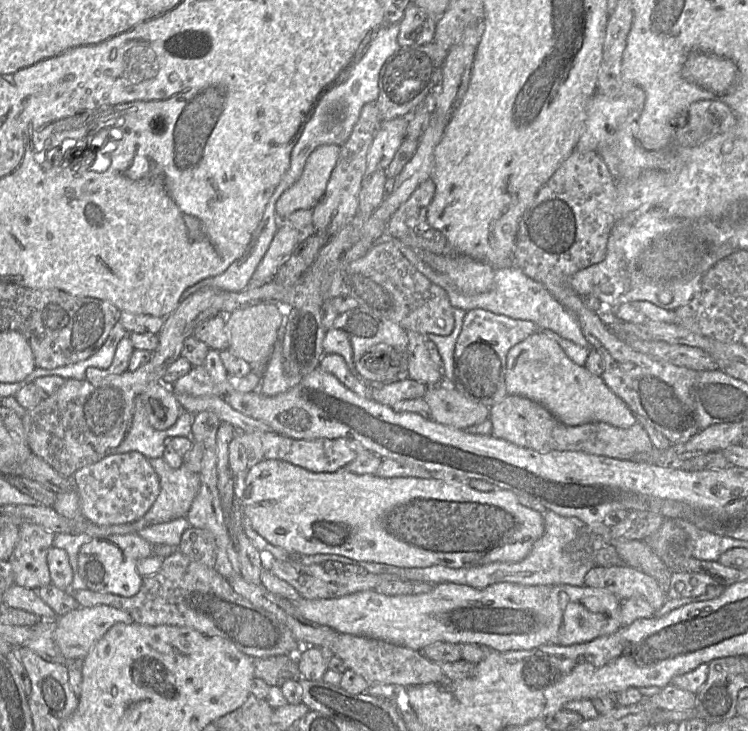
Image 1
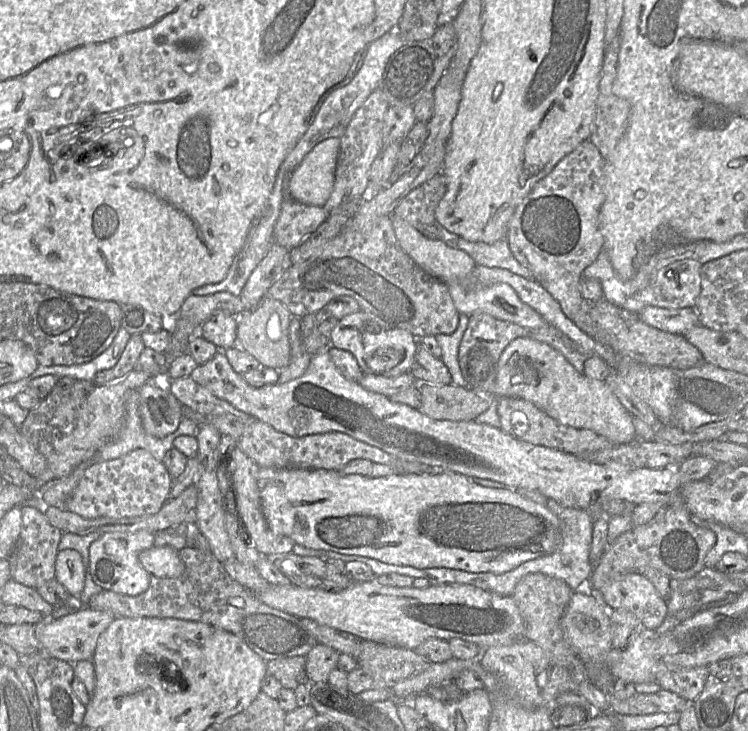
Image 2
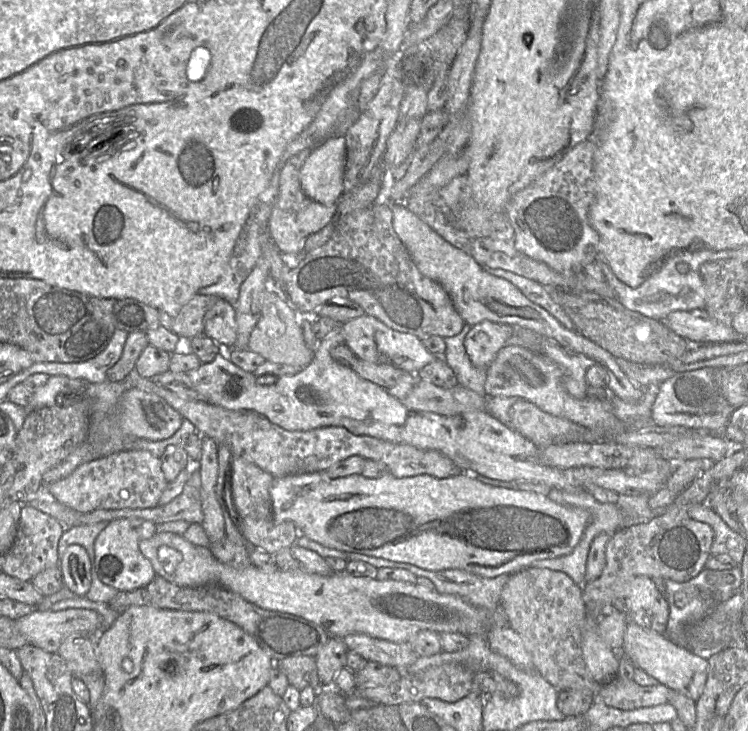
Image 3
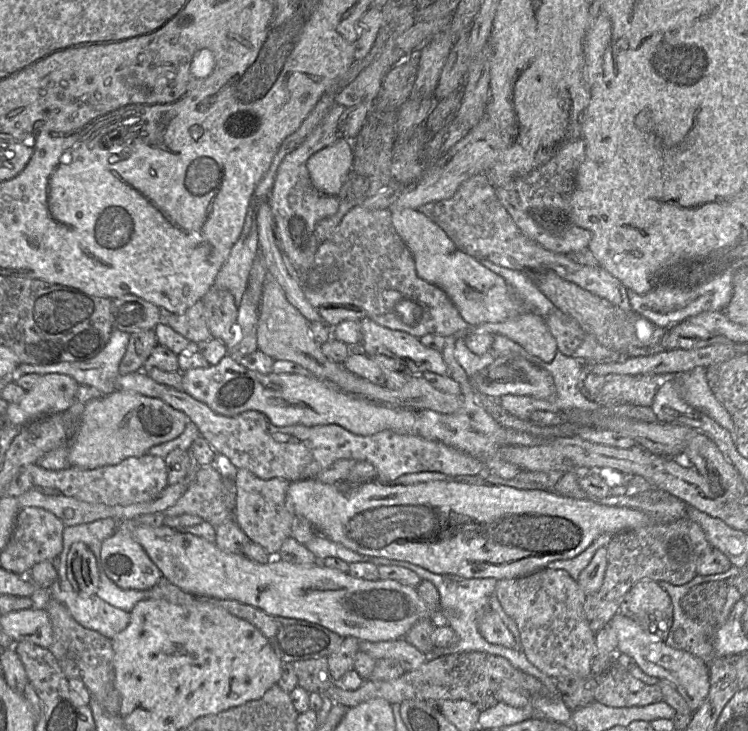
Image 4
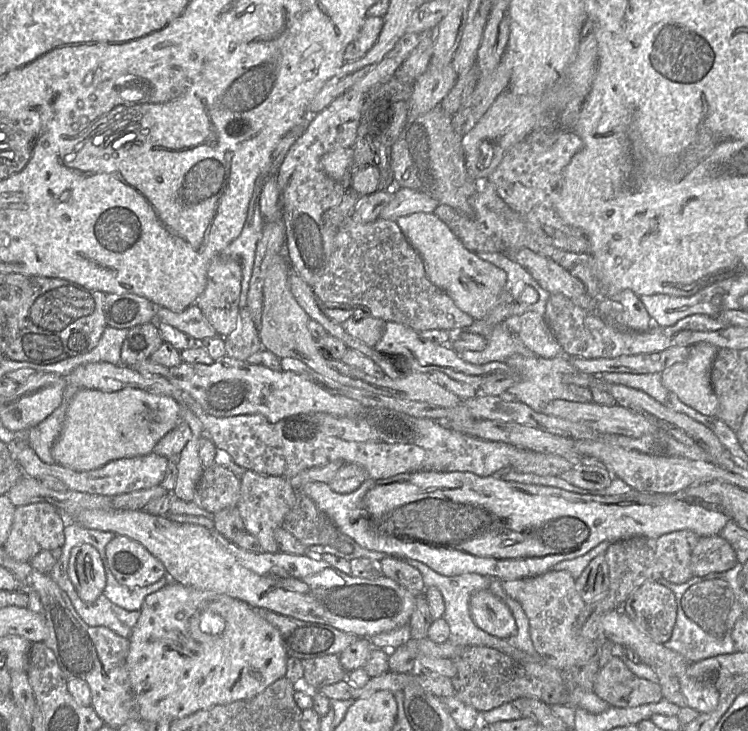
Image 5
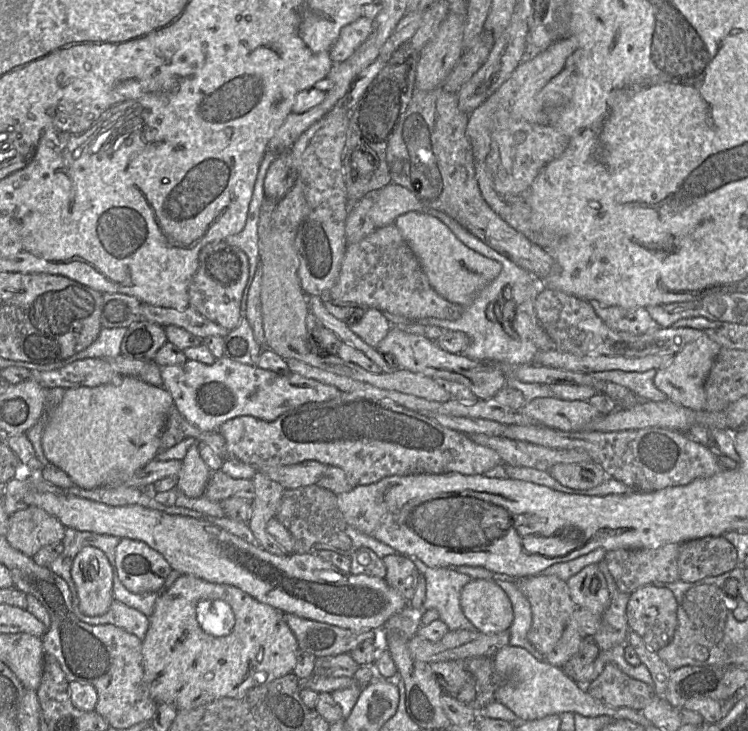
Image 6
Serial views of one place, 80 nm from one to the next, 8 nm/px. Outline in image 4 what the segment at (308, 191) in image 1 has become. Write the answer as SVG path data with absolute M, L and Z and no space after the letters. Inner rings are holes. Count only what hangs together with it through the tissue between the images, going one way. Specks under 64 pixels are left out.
M339 139L314 153L307 161L313 186L321 193L336 196L354 161L354 145Z

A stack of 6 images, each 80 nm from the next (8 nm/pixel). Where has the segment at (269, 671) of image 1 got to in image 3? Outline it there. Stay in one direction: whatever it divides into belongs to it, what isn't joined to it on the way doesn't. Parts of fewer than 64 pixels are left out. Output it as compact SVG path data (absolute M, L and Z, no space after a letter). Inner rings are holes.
M297 656L274 662L274 666L285 673L290 686L300 691L306 687L321 689L315 657Z

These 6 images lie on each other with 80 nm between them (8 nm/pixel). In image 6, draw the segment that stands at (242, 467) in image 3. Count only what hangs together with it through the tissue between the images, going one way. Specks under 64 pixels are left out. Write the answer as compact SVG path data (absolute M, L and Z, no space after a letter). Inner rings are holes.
M258 470L251 481L254 485L255 496L250 501L250 515L247 524L261 548L278 556L285 555L287 552L266 530L267 522L275 518L285 488Z

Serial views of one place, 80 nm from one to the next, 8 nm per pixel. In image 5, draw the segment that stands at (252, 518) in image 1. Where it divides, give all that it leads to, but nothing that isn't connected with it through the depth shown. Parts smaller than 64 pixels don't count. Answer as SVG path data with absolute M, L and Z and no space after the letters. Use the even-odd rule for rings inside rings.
M418 471L399 474L386 479L368 478L356 490L347 494L340 494L333 491L328 483L309 482L304 484L297 492L310 497L318 508L331 518L342 534L352 538L365 549L383 552L390 556L417 560L445 576L475 573L492 579L496 578L501 581L518 580L542 575L549 571L556 563L577 558L603 541L612 543L635 536L655 538L680 530L689 530L698 538L707 538L719 536L721 530L729 521L728 516L723 513L716 504L710 504L698 497L693 497L687 494L686 489L675 493L643 492L643 499L638 501L612 502L611 500L607 500L607 497L580 495L559 488L509 482L492 476L480 477L470 472Z

